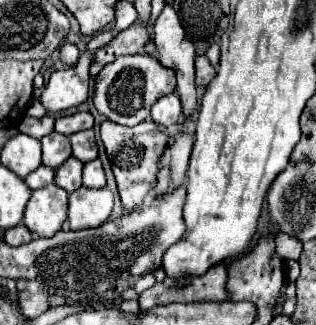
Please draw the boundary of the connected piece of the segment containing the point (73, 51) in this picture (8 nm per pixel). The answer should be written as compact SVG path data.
M63 44L61 46L61 62L65 62L67 66L77 64L79 56L81 56L81 52L79 52L79 48L75 44Z

